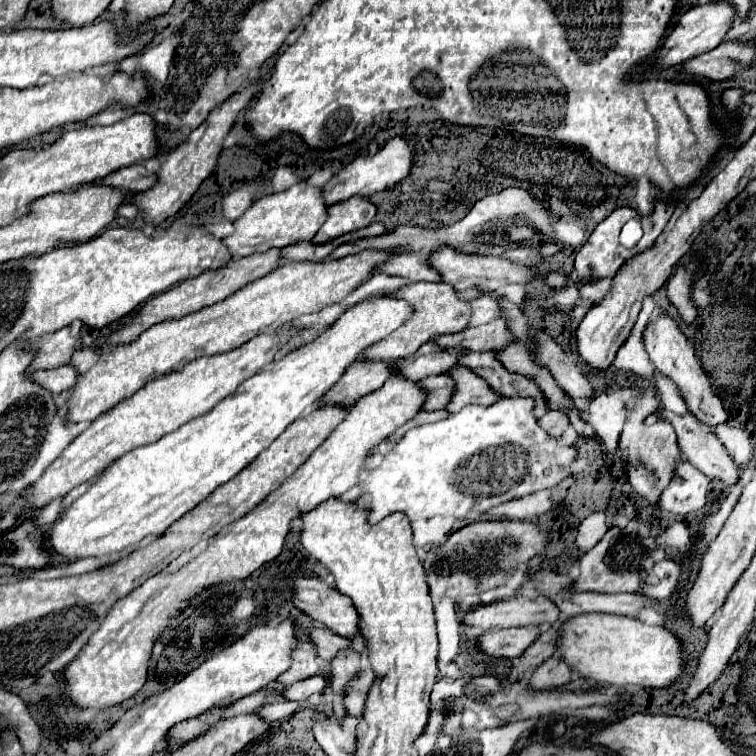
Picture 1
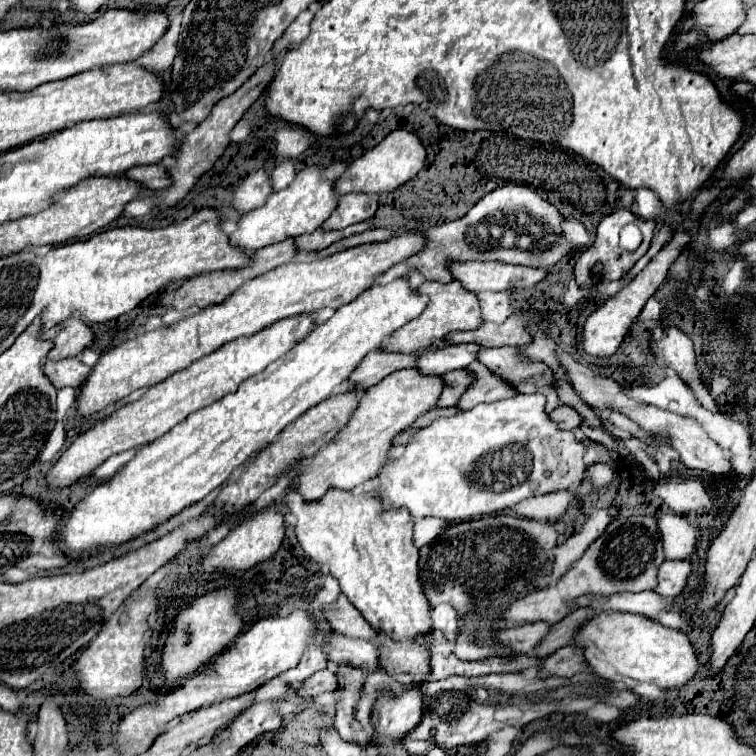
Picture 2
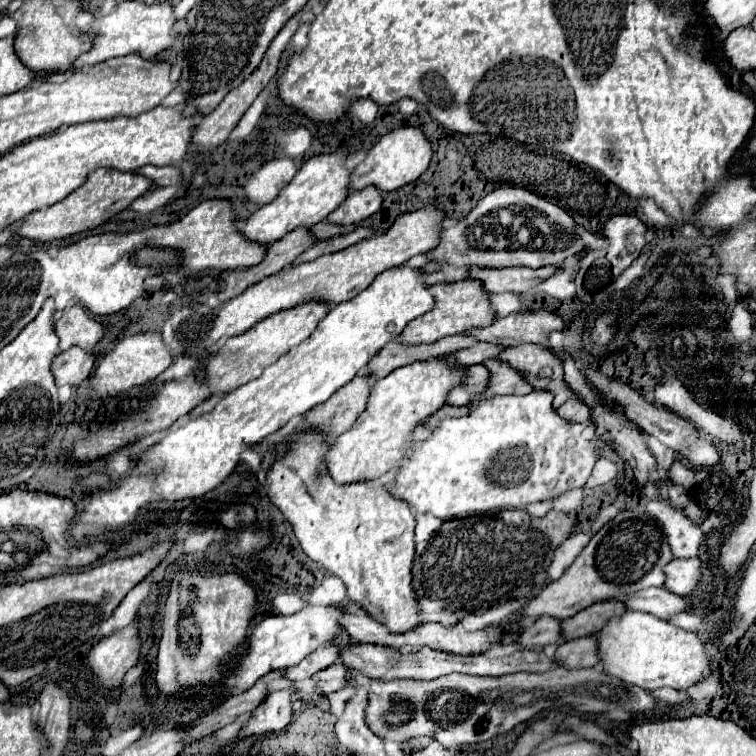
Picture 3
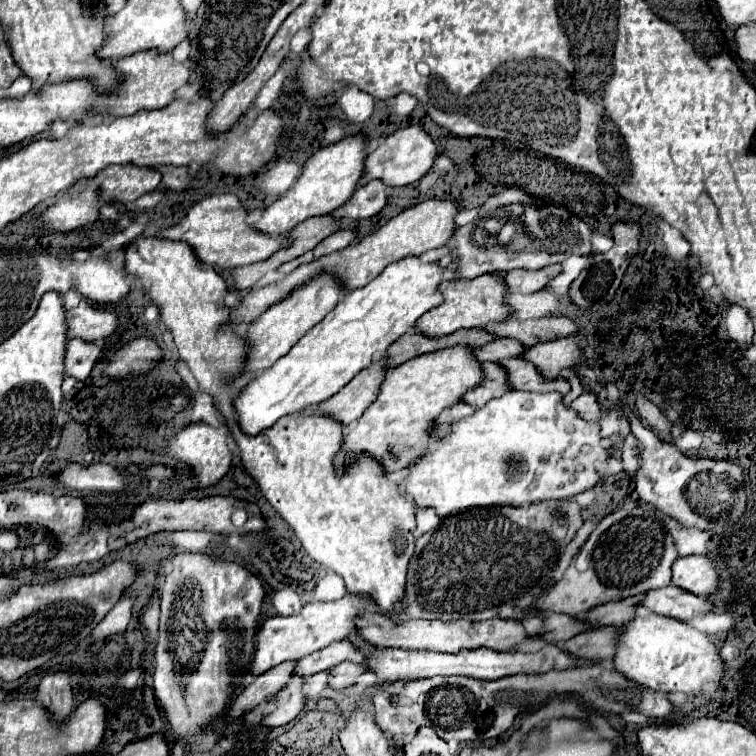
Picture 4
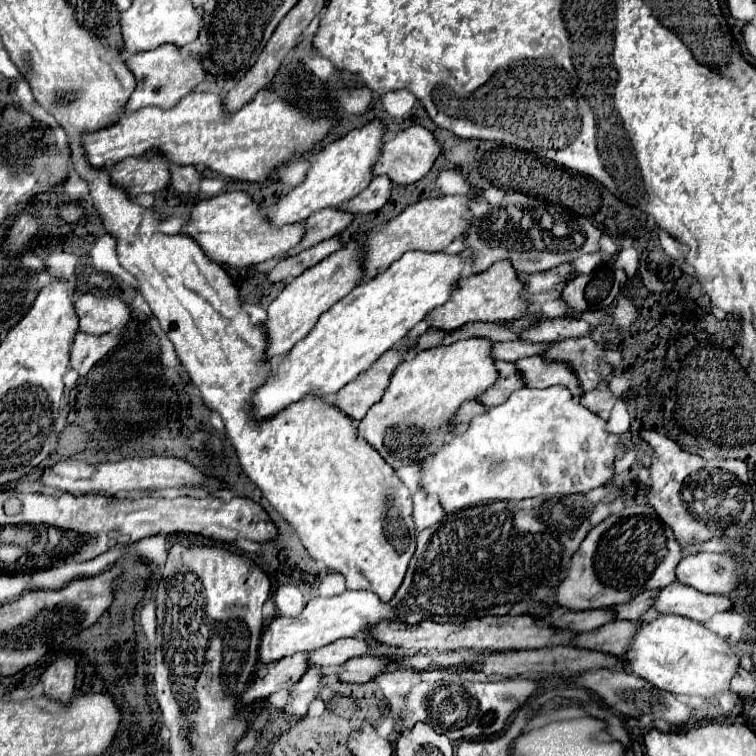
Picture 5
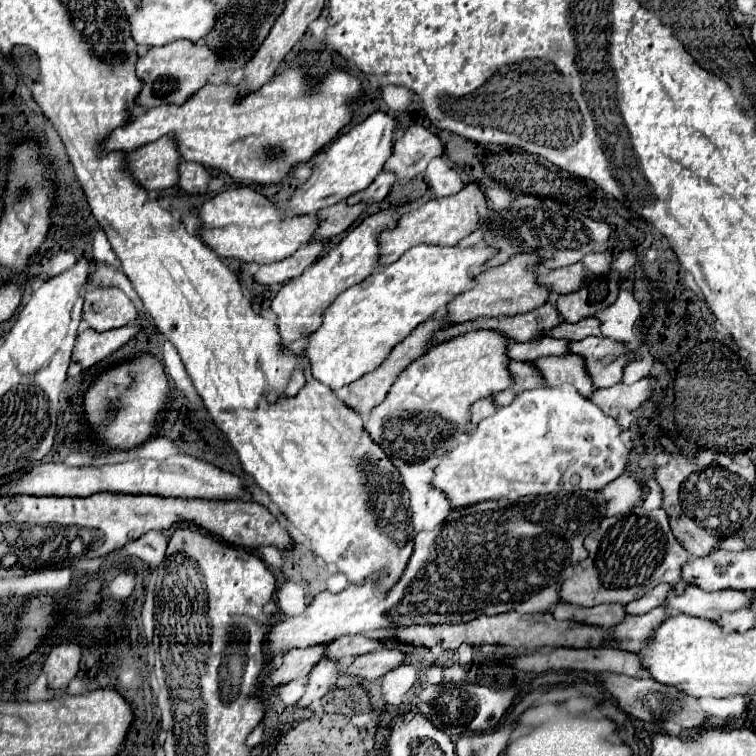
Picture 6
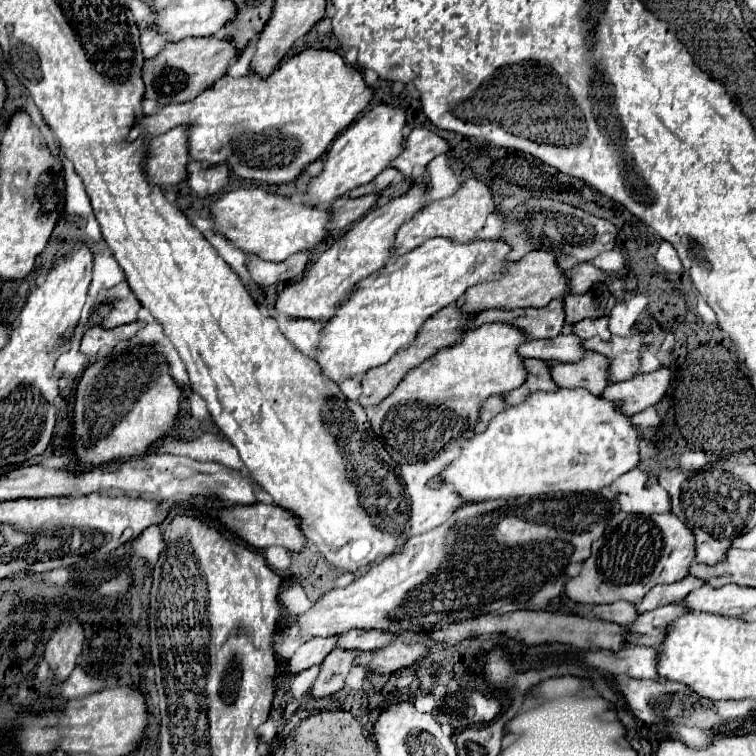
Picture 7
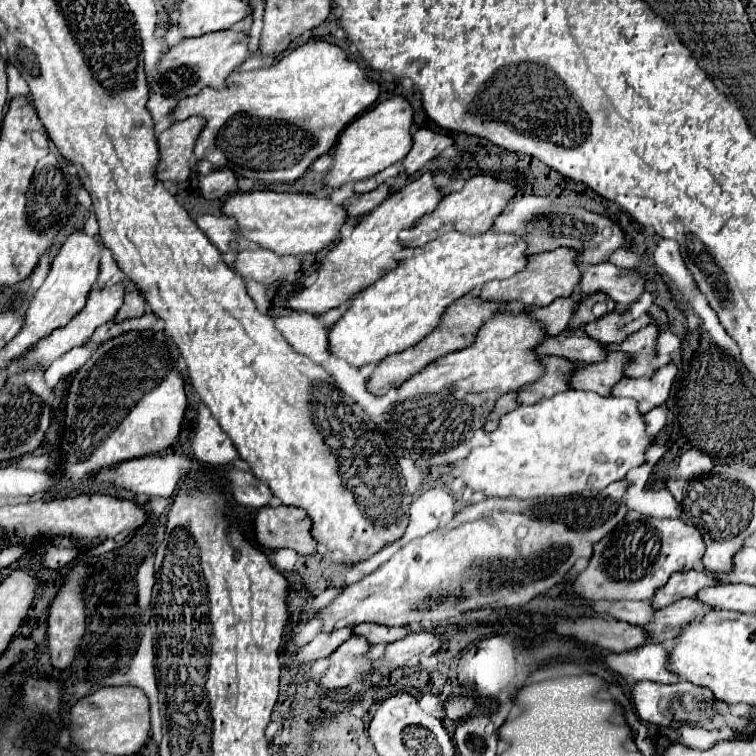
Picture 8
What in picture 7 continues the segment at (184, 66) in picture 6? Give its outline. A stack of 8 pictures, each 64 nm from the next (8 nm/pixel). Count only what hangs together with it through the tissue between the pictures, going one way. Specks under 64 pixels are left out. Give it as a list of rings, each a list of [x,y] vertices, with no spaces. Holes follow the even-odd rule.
[[[184,38],[172,42],[160,50],[154,58],[146,60],[142,66],[142,78],[146,84],[144,98],[152,98],[160,104],[168,102],[188,102],[194,100],[204,88],[212,86],[226,74],[226,68],[236,60],[236,48],[228,40],[220,38]]]

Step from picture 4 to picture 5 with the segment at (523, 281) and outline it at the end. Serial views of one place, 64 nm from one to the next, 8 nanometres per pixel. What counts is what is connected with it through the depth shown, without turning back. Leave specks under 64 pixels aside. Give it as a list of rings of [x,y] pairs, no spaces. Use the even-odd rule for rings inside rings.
[[[560,264],[556,268],[544,270],[544,272],[536,272],[536,274],[518,274],[522,284],[524,284],[524,292],[528,294],[538,294],[538,292],[546,292],[546,290],[554,290],[560,282],[564,282],[564,276],[570,274],[570,266],[568,264]]]

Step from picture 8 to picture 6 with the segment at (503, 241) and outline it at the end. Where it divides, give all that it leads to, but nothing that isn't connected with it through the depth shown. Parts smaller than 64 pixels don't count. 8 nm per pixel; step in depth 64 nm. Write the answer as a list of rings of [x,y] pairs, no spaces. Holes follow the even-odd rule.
[[[422,244],[422,246],[414,246],[408,252],[404,252],[400,256],[400,260],[396,260],[394,264],[390,264],[386,268],[376,268],[366,280],[362,280],[360,284],[356,284],[350,290],[346,290],[344,294],[340,294],[332,302],[328,312],[324,312],[324,320],[322,320],[320,328],[310,334],[302,356],[308,358],[312,376],[316,380],[320,380],[322,384],[326,384],[328,388],[332,388],[332,392],[336,392],[342,386],[352,384],[360,376],[376,370],[384,362],[388,352],[398,342],[402,342],[418,324],[422,324],[430,316],[442,312],[450,300],[454,300],[460,292],[472,288],[474,286],[472,278],[484,270],[484,262],[492,254],[496,254],[496,252],[492,252],[492,248],[488,248],[488,246],[478,246],[478,248],[472,246],[472,248],[462,250],[456,246]]]

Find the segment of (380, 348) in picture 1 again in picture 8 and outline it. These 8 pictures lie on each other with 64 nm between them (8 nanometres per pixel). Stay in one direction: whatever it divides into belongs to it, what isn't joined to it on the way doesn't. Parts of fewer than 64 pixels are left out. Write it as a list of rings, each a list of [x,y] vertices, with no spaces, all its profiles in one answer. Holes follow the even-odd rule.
[[[556,248],[552,252],[532,254],[524,270],[516,272],[506,280],[492,280],[484,284],[484,288],[480,288],[474,296],[478,296],[484,302],[518,300],[524,306],[548,306],[552,300],[572,296],[572,292],[576,290],[580,280],[580,270],[578,270],[578,264],[574,262],[574,256],[576,256],[576,250],[570,250],[570,248]]]

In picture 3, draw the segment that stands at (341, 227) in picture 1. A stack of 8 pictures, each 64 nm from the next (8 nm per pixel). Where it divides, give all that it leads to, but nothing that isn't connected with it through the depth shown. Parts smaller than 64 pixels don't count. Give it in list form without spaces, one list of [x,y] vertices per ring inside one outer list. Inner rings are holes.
[[[374,186],[350,192],[348,200],[344,200],[344,204],[340,204],[340,208],[336,208],[332,216],[328,216],[328,222],[340,226],[358,224],[368,216],[372,216],[380,208],[380,204],[382,204],[382,196],[380,190],[376,190]]]

